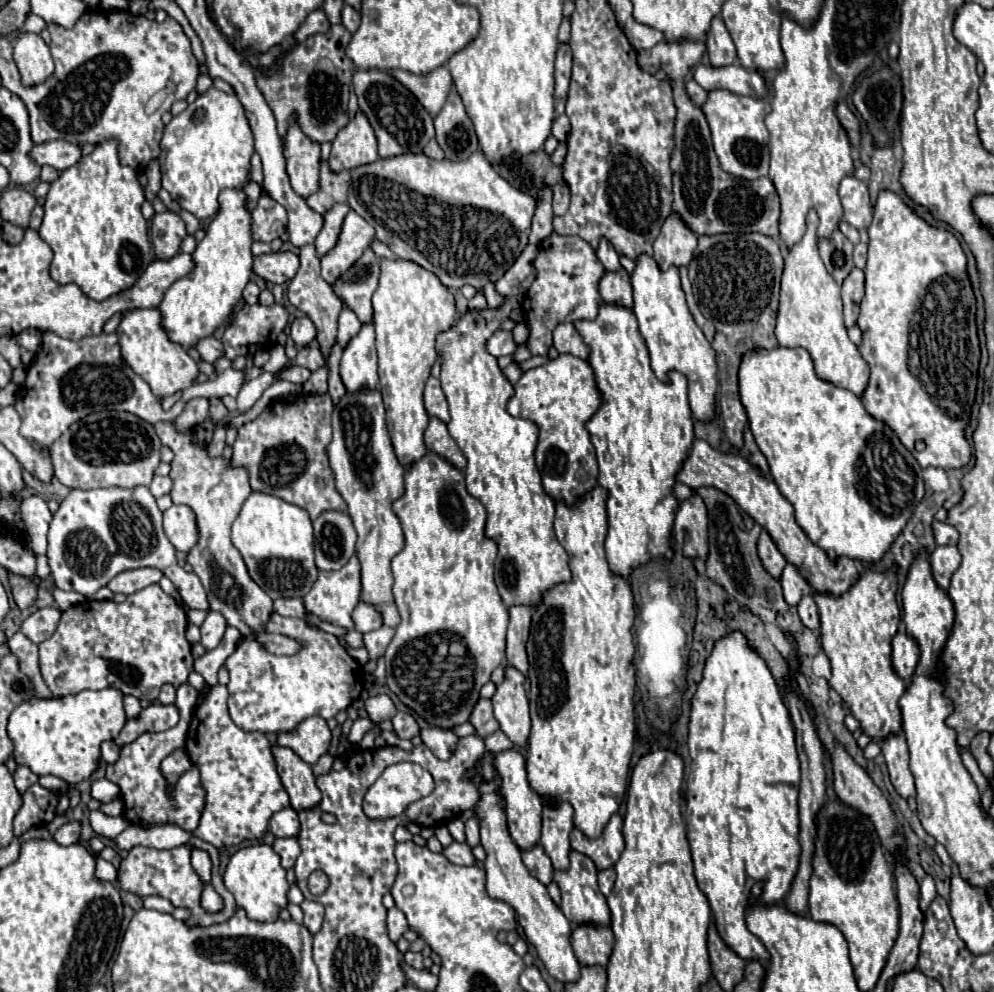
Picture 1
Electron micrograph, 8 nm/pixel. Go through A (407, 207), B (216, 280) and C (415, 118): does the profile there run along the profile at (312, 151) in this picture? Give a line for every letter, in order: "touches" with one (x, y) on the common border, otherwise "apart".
A: apart
B: apart
C: apart

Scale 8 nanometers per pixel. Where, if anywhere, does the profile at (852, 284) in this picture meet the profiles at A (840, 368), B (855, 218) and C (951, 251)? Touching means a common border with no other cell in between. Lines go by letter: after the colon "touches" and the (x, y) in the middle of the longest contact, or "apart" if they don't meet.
A: touches (842, 308)
B: apart
C: touches (862, 297)

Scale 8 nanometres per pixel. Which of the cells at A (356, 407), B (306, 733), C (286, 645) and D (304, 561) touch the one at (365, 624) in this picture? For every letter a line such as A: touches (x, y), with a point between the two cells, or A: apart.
A: touches (375, 609)
B: apart
C: apart
D: apart

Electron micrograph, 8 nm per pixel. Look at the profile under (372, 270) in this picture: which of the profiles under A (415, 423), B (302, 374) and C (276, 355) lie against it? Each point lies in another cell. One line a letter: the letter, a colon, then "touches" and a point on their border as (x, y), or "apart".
A: touches (375, 290)
B: apart
C: apart

